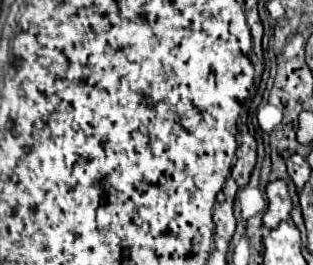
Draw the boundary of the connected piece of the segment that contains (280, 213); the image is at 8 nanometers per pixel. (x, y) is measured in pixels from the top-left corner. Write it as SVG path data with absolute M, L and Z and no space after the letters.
M284 180L270 182L266 186L266 196L268 196L268 208L264 214L264 226L276 228L282 220L290 218L290 210L292 210L292 200L286 182Z

